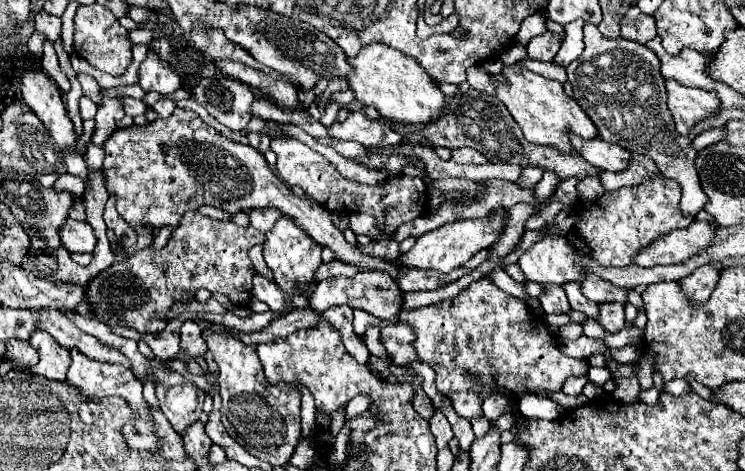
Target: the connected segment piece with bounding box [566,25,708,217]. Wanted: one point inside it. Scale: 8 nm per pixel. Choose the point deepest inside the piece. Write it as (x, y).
(618, 83)

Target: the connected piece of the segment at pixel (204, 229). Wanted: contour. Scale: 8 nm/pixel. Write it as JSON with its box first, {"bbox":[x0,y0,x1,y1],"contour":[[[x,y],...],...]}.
{"bbox":[86,211,256,333],"contour":[[[188,211],[180,225],[174,229],[170,241],[160,249],[144,249],[136,255],[130,255],[122,263],[114,263],[112,267],[100,271],[96,277],[88,281],[86,301],[92,307],[92,313],[106,323],[108,327],[130,327],[140,333],[158,333],[168,325],[168,313],[174,303],[188,303],[196,297],[198,289],[208,291],[230,291],[230,303],[234,307],[248,307],[252,301],[252,277],[254,267],[248,257],[248,249],[256,245],[256,229],[252,225],[238,227],[236,223],[222,223],[210,217],[204,217],[198,211]]]}

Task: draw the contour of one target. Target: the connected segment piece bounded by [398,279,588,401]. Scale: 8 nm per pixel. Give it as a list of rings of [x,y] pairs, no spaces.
[[[490,279],[470,283],[452,299],[418,307],[414,311],[402,311],[398,319],[400,323],[412,325],[416,331],[416,355],[420,355],[420,361],[426,361],[436,371],[436,389],[444,397],[452,395],[452,391],[476,391],[480,393],[482,401],[492,393],[500,393],[510,401],[520,399],[526,393],[546,397],[562,391],[566,377],[588,371],[588,363],[584,359],[574,359],[560,351],[558,337],[548,331],[544,321],[536,317],[522,299],[498,289]]]

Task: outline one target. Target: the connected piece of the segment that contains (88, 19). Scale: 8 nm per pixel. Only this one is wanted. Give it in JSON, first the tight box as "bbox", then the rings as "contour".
{"bbox":[74,3,132,75],"contour":[[[98,3],[82,5],[74,17],[74,53],[84,57],[96,69],[110,75],[124,75],[132,63],[132,43],[128,41],[128,31],[118,25],[116,17]]]}

